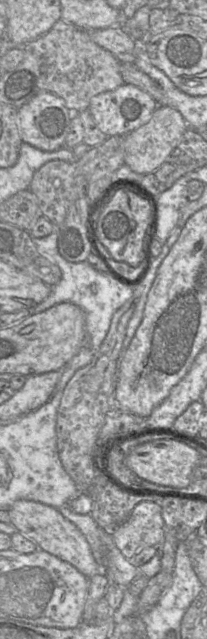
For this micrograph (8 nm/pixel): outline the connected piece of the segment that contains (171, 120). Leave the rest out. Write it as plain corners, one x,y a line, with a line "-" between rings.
158,105
146,124
124,136
124,165
138,174
153,172
176,148
188,128
189,125
178,110

